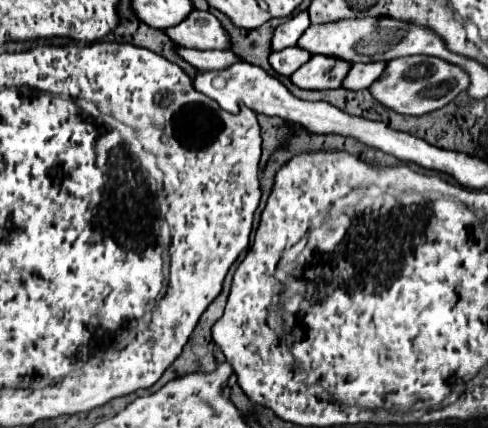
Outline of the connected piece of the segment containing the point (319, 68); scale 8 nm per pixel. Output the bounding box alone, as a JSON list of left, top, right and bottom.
[291,56,351,90]

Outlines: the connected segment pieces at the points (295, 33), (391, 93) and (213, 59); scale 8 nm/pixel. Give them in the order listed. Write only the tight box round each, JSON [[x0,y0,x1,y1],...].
[[273,10,311,50],[371,56,469,116],[177,48,241,72]]

